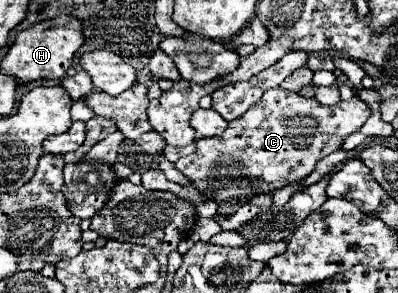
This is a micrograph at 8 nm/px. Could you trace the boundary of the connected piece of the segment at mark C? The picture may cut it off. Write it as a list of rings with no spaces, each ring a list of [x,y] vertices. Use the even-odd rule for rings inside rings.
[[[282,87],[268,89],[248,113],[230,121],[220,137],[198,139],[196,151],[182,157],[178,169],[204,199],[218,205],[216,217],[230,217],[232,207],[248,203],[254,195],[274,193],[308,177],[316,163],[340,149],[344,137],[358,131],[370,115],[372,109],[358,97],[326,107]]]

